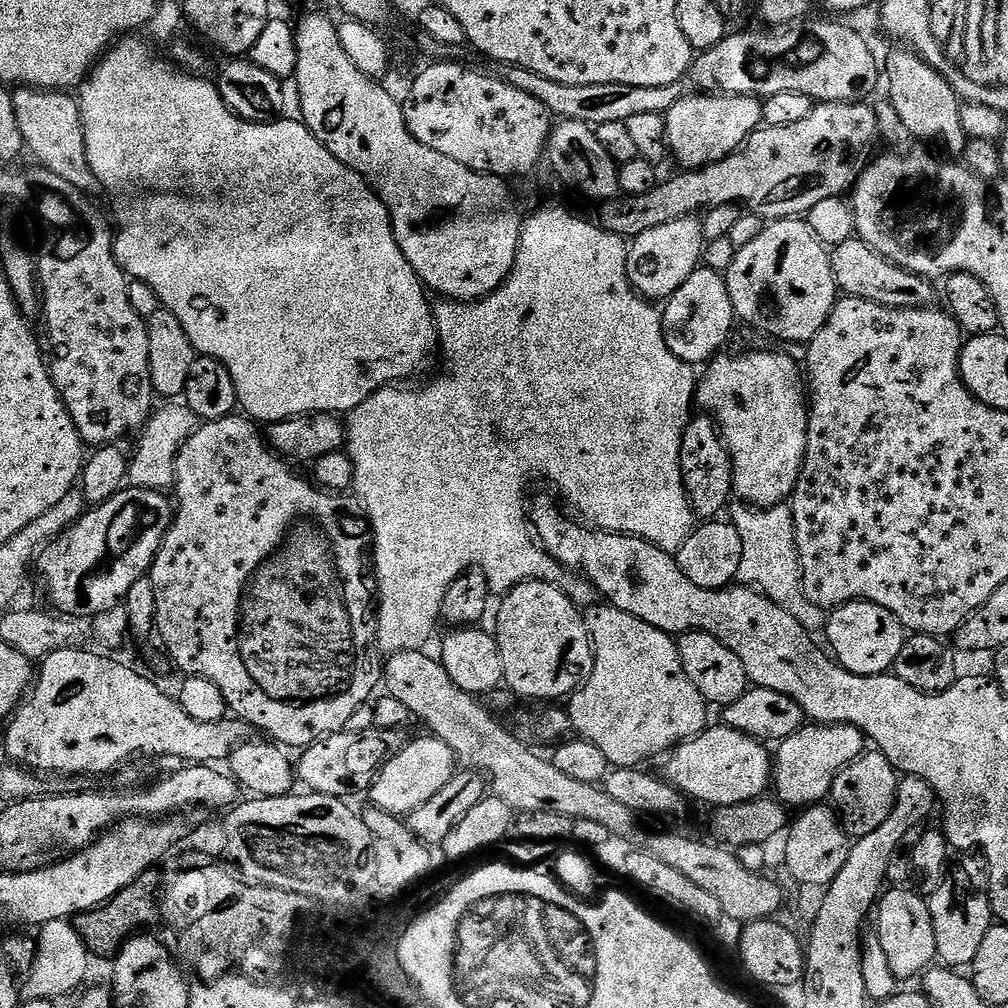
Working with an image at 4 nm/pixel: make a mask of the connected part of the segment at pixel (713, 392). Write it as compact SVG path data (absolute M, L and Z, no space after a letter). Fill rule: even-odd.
M744 352L741 356L724 356L720 354L715 357L703 369L696 385L695 403L700 404L705 413L716 421L720 435L724 437L724 447L728 450L728 457L732 459L732 491L743 503L758 508L772 508L775 504L785 503L796 489L796 483L800 477L800 468L804 465L804 455L808 445L808 418L810 415L810 404L806 399L806 384L802 379L802 368L795 364L784 352Z

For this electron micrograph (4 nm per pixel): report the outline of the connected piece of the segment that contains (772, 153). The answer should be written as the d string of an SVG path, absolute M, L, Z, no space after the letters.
M820 102L802 122L794 122L794 126L761 126L739 148L714 164L681 171L681 176L669 180L661 179L644 194L605 203L599 223L609 232L631 238L682 215L700 214L709 208L721 208L723 204L748 204L751 215L768 222L803 217L822 198L849 191L865 159L864 151L876 136L876 116L866 105L864 102Z

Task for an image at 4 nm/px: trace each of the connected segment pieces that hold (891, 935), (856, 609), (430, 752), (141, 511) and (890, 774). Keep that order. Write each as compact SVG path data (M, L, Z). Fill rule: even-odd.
M908 886L889 887L881 895L874 912L874 931L880 935L882 950L886 950L890 970L894 970L897 981L900 982L910 979L911 976L919 977L937 959L934 926L927 899L919 891L911 892L910 889Z
M852 600L831 609L822 635L828 639L827 647L840 667L859 676L883 676L891 669L898 650L904 645L906 629L890 610L871 604L869 600Z
M423 735L418 737L417 740L409 739L404 747L398 749L386 761L376 779L372 782L370 789L371 803L382 811L390 813L390 815L399 818L408 817L414 810L418 810L418 806L422 806L422 802L430 802L430 798L434 798L434 794L438 794L438 790L442 790L442 786L446 786L446 782L450 782L450 778L456 775L458 771L458 761L456 755L450 750L450 746L446 746L446 742L442 742L436 736Z
M125 486L104 504L89 507L71 527L64 529L63 533L39 553L40 576L44 579L44 588L48 591L53 606L57 609L52 608L57 613L68 618L95 618L120 606L127 597L130 586L134 586L138 578L151 573L152 563L174 515L173 501L164 496L167 495L163 491L154 488Z
M865 751L864 755L850 762L838 773L832 783L830 804L849 837L859 838L878 830L886 818L890 818L890 810L894 810L894 798L898 773L892 763L881 752Z

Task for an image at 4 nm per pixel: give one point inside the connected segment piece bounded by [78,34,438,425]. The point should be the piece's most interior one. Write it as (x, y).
(281, 262)

